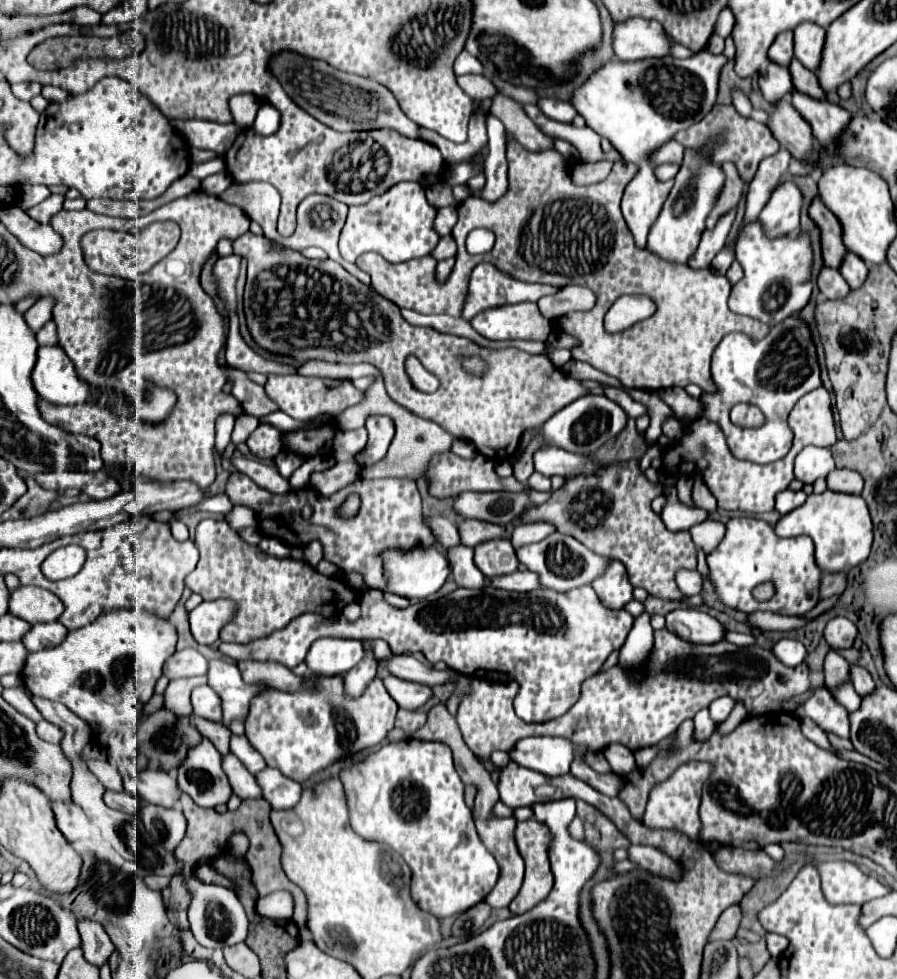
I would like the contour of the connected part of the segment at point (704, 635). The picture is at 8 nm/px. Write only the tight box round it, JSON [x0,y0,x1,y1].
[665,610,725,644]

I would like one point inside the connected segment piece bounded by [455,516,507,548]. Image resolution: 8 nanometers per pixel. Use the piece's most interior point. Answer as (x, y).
(471, 532)

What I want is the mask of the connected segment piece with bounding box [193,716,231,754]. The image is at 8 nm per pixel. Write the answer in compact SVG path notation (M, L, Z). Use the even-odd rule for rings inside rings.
M193 716L193 724L195 728L213 742L213 746L219 750L219 754L227 754L229 752L229 738L231 738L231 732L227 726L223 726L221 722L211 722L211 720L205 720L205 718L199 718L199 716Z

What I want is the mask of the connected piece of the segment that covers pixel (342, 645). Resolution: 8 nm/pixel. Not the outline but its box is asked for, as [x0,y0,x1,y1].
[305,638,363,674]

